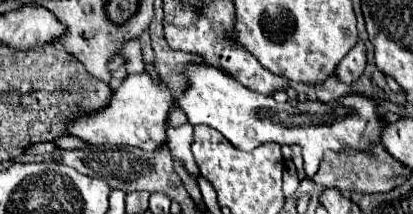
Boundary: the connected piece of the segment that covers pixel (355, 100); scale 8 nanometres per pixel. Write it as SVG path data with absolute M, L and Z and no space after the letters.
M190 66L188 72L190 88L182 98L176 98L176 104L186 110L190 124L206 124L222 132L230 144L238 150L250 152L264 142L276 144L298 144L302 148L304 170L312 178L318 170L318 164L326 150L342 152L344 148L354 150L372 150L382 138L386 120L378 112L376 98L368 94L346 94L334 102L308 100L302 106L290 106L288 102L278 104L272 96L256 94L246 86L240 86L226 72L212 66Z

